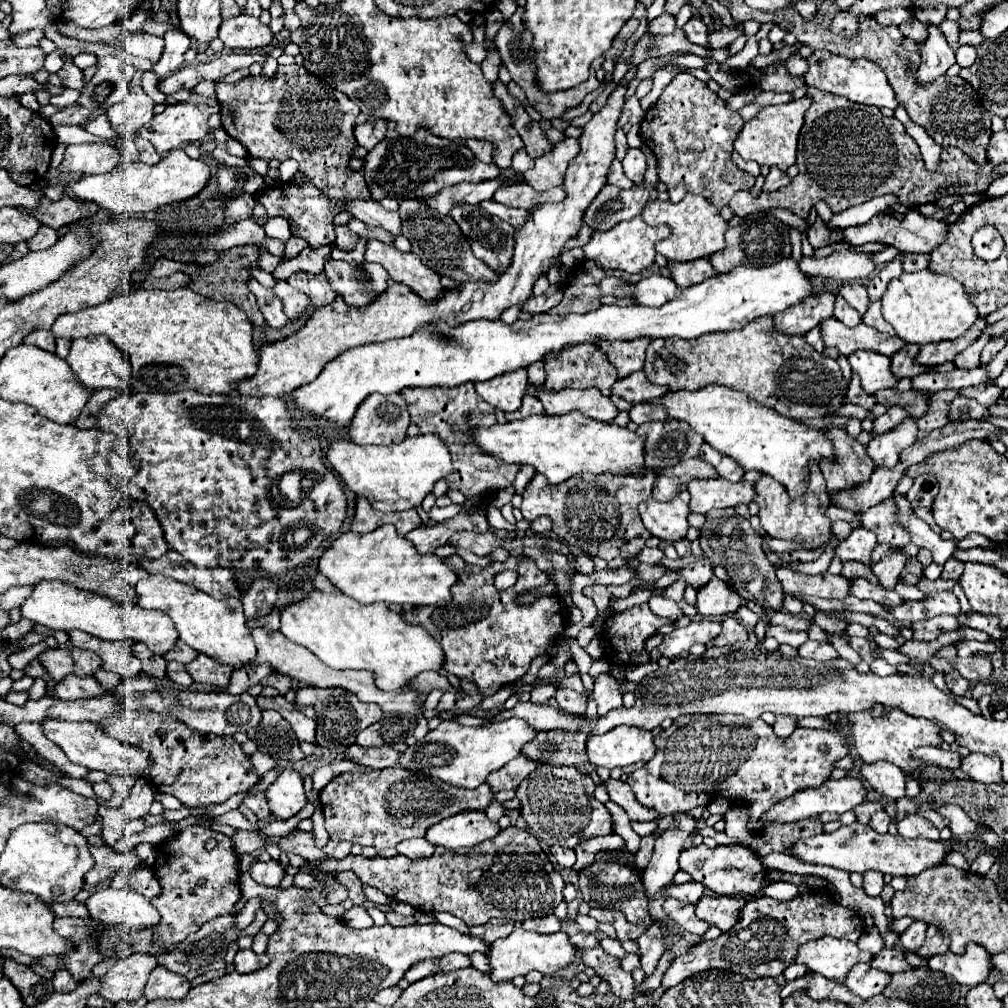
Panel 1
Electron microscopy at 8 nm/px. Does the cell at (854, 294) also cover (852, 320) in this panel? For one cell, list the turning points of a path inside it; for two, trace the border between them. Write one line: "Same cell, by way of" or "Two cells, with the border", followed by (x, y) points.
Two cells, with the border (837, 294), (841, 295), (853, 308), (855, 308), (857, 312), (859, 312), (859, 314), (862, 317)

